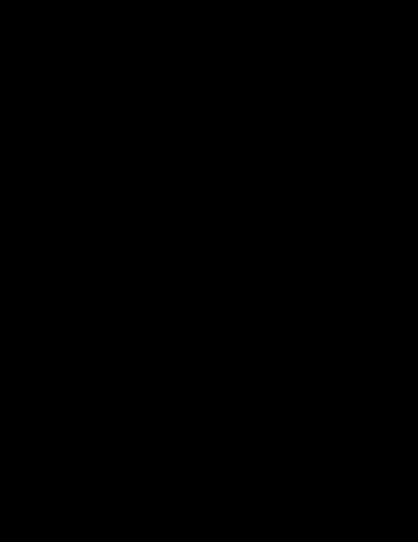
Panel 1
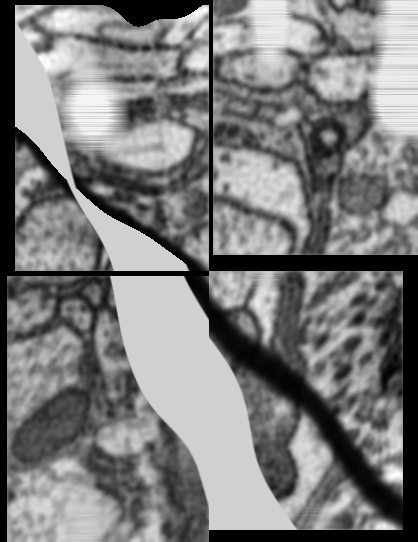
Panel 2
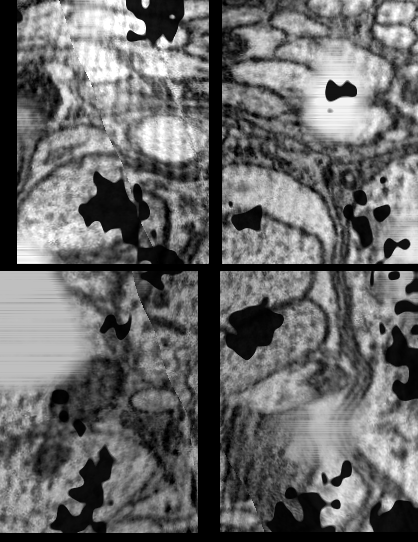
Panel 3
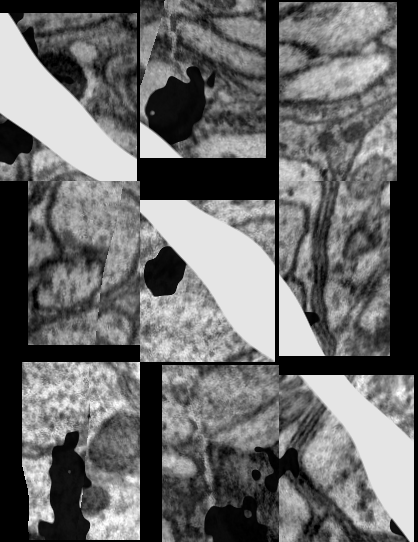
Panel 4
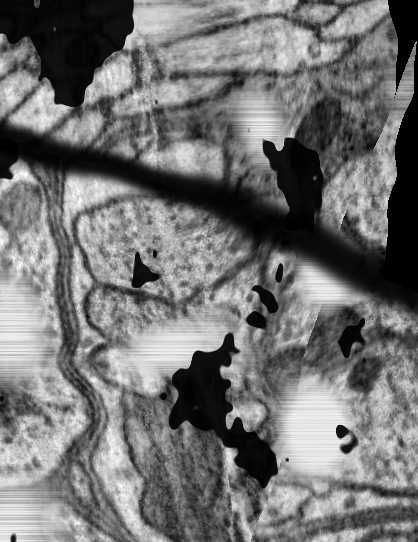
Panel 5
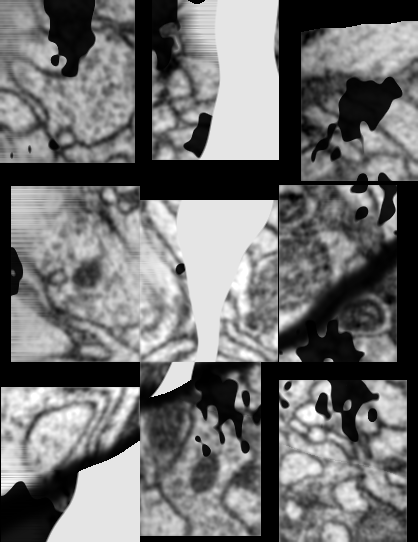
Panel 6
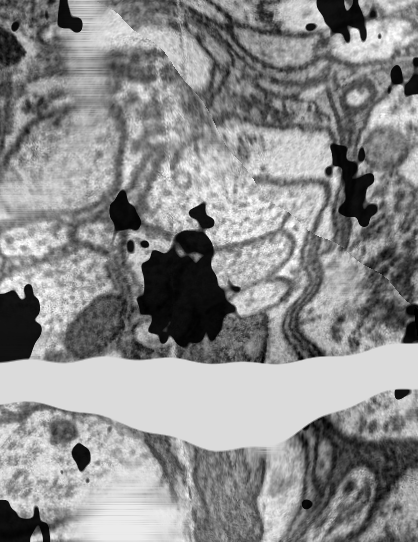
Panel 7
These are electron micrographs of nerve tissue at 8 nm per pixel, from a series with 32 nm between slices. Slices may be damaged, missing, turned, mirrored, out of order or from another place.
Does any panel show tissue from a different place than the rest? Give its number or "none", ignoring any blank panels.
6

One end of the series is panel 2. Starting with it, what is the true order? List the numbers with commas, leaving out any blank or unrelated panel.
2, 7, 5, 3, 4

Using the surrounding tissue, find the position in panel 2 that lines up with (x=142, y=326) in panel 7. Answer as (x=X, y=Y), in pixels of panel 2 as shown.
(x=103, y=431)

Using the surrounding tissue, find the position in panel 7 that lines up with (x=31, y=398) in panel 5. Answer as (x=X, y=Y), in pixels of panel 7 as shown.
(x=349, y=303)

